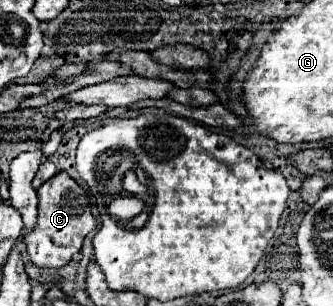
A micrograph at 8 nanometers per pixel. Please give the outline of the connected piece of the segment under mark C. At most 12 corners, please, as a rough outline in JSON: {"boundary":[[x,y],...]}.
{"boundary":[[63,171],[37,189],[31,263],[63,267],[97,225]]}

